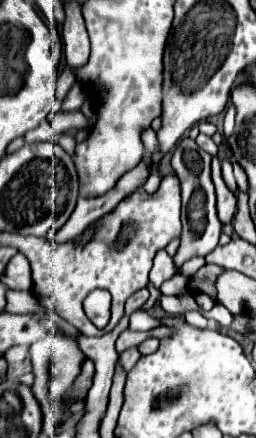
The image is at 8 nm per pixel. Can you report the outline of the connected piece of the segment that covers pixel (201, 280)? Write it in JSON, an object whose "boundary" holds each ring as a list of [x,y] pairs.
{"boundary":[[[204,265],[194,277],[190,277],[188,281],[188,289],[194,293],[194,295],[208,295],[216,301],[216,279],[218,275],[224,273],[224,267],[216,267],[216,265]]]}

